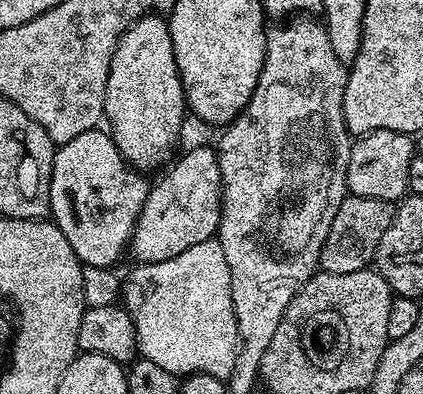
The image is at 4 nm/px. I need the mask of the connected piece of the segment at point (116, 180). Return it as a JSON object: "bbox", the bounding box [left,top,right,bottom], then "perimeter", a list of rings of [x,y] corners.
{"bbox":[50,127,151,269],"perimeter":[[[101,127],[88,130],[72,142],[57,145],[54,162],[50,166],[50,211],[52,222],[68,238],[68,246],[76,250],[79,260],[88,267],[113,269],[122,252],[127,251],[130,235],[140,218],[140,210],[150,193],[151,181],[145,180],[143,173],[131,168],[114,145],[109,131]]]}

